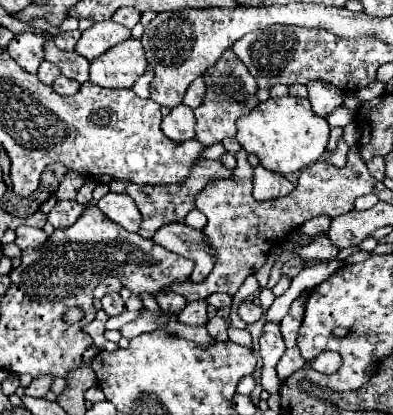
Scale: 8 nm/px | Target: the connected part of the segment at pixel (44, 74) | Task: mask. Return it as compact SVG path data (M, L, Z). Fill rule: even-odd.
M42 61L40 69L38 69L38 79L40 79L42 83L52 85L58 75L60 75L60 69L58 69L56 65L52 65L52 63L48 63L48 61Z

